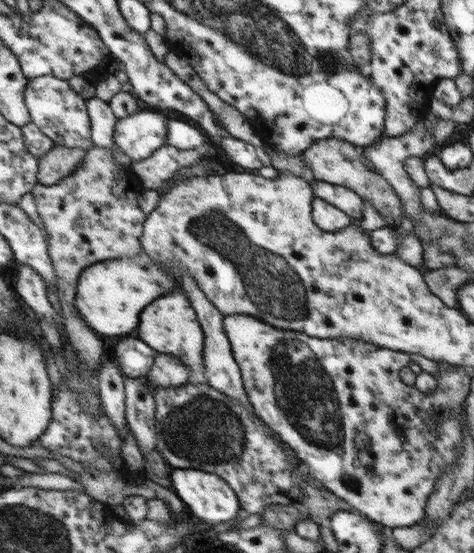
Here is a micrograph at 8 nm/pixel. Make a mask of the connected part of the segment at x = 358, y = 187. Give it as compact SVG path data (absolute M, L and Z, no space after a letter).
M336 138L322 139L315 141L311 147L301 153L302 162L310 168L310 174L314 181L322 181L328 184L335 184L351 189L357 193L363 202L376 210L387 221L388 227L396 227L402 218L402 205L390 184L377 171L370 171L363 160L360 160L360 152L355 145Z

